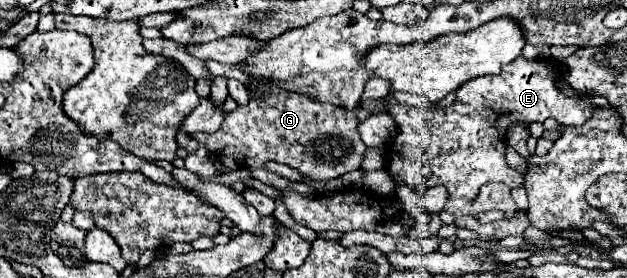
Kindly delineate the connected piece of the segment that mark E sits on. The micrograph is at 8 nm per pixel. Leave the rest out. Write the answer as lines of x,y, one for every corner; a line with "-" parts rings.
518,57
516,61
512,61
510,65
504,65
502,71
498,75
484,75
484,77
476,77
472,81
466,81
458,91
456,91
456,99
452,105
448,107
434,107
434,109
424,109
424,107
410,107
410,105
402,105
394,99
394,95
390,93
384,101
386,107
380,107
380,103
376,99
362,99
360,107
366,109
368,113
388,113
396,127
398,127
398,135
394,137
392,149
390,149
390,161
386,167
386,173
392,177
394,181
394,191
398,189
398,185
410,185
420,197
426,195
426,191
430,187
436,185
444,185
448,189
448,203
446,203
446,211
448,213
464,213
467,214
467,207
470,207
472,201
478,195
478,187
482,187
482,183
504,183
510,189
522,185
522,175
514,169
510,169
506,165
506,133
510,126
515,123
526,124
544,123
548,117
554,117
558,123
562,125
584,125
594,109
598,109
598,105
590,103
588,99
592,97
592,93
580,93
576,91
572,97
564,95
562,89
558,87
558,79
560,79
560,67
548,59
526,59
526,57

